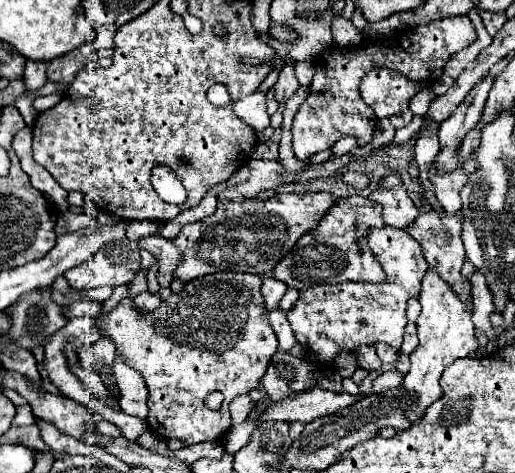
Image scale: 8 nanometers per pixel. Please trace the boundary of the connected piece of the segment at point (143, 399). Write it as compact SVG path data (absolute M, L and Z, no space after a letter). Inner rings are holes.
M115 355L113 361L113 377L119 383L121 389L121 397L119 397L119 405L125 413L129 415L137 415L137 417L147 417L147 387L145 387L145 379L139 371L131 369L125 365L125 359Z

